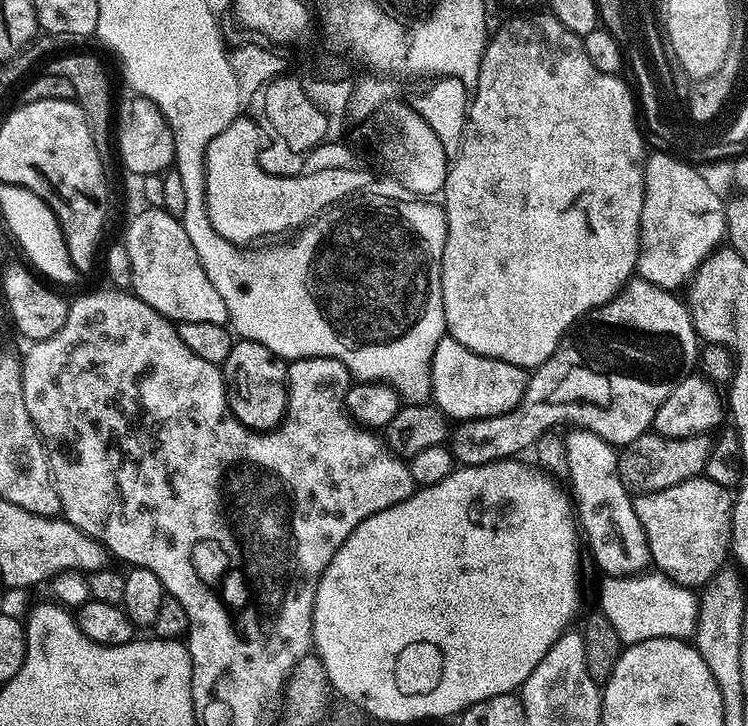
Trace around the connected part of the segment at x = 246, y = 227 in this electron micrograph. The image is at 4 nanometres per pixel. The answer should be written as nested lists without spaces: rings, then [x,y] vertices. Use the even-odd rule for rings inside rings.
[[[237,114],[233,116],[230,126],[222,130],[222,134],[214,134],[206,146],[204,155],[204,201],[210,222],[222,238],[226,238],[231,244],[241,246],[251,245],[256,242],[256,232],[273,232],[276,228],[292,226],[299,229],[301,226],[313,221],[326,208],[339,205],[348,200],[350,189],[354,187],[353,173],[343,171],[318,170],[318,174],[306,174],[305,176],[284,177],[275,171],[267,172],[260,165],[256,155],[260,152],[262,142],[261,129],[252,121],[251,115]]]

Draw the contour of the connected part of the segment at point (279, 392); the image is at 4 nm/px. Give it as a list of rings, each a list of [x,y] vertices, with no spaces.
[[[237,339],[223,362],[222,371],[228,409],[241,429],[271,432],[280,427],[288,410],[288,364],[281,356],[266,350],[262,342]]]

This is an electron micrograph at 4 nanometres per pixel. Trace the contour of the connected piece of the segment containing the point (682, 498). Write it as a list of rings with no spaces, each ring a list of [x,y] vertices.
[[[698,475],[692,480],[679,482],[669,489],[657,492],[646,492],[637,495],[632,505],[638,514],[638,522],[642,522],[644,533],[648,535],[648,545],[652,555],[652,564],[674,583],[684,588],[699,590],[712,579],[718,569],[725,567],[732,547],[732,502],[731,491],[718,482]]]

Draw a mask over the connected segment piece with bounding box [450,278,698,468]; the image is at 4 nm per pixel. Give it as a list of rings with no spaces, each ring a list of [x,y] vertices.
[[[633,278],[625,284],[624,289],[620,291],[614,298],[610,298],[602,306],[591,308],[585,316],[581,316],[560,340],[560,347],[554,350],[554,354],[541,364],[539,368],[535,369],[528,377],[528,385],[524,391],[524,396],[520,399],[520,405],[514,410],[510,410],[501,416],[487,416],[486,418],[478,418],[477,420],[462,420],[459,421],[451,429],[450,432],[450,447],[452,456],[456,460],[457,465],[469,468],[470,466],[482,466],[489,464],[495,460],[507,460],[509,458],[519,457],[520,452],[524,452],[535,445],[539,436],[545,435],[546,430],[551,424],[572,424],[573,429],[583,430],[585,432],[593,432],[598,434],[598,438],[602,438],[607,444],[613,446],[625,446],[634,442],[640,435],[647,433],[652,428],[654,418],[658,414],[658,410],[662,406],[662,402],[666,402],[666,398],[670,398],[670,394],[676,387],[680,385],[687,376],[693,375],[694,369],[698,364],[698,337],[696,334],[696,327],[692,325],[692,315],[688,312],[687,303],[683,299],[680,300],[679,295],[673,294],[669,289],[659,288],[650,282]]]

